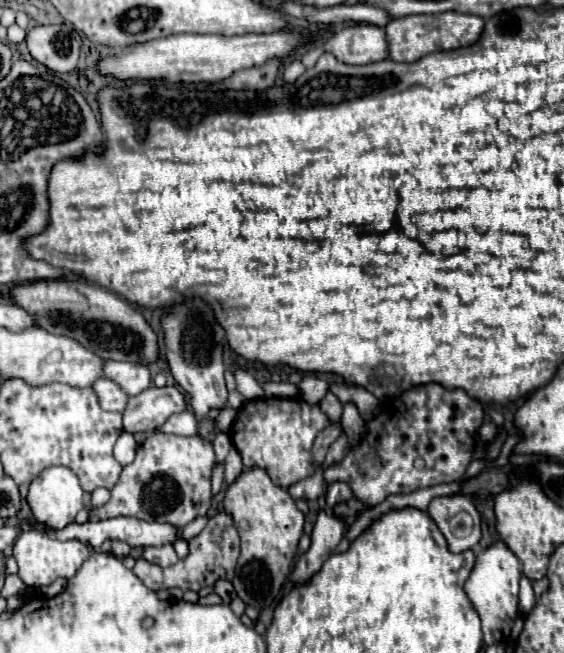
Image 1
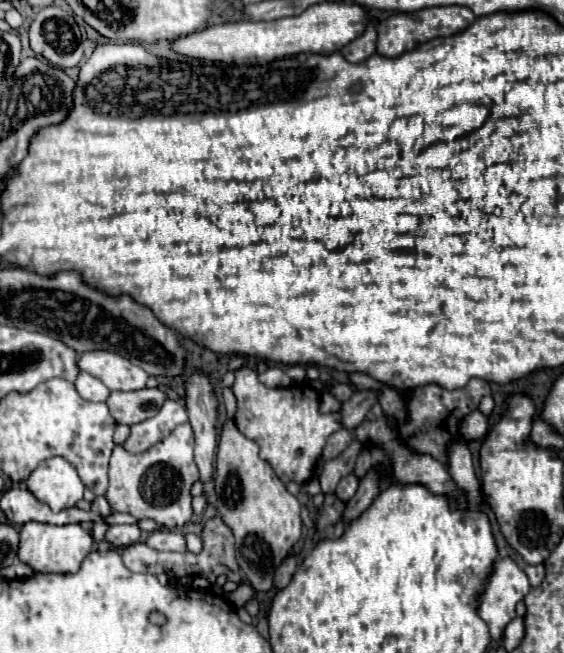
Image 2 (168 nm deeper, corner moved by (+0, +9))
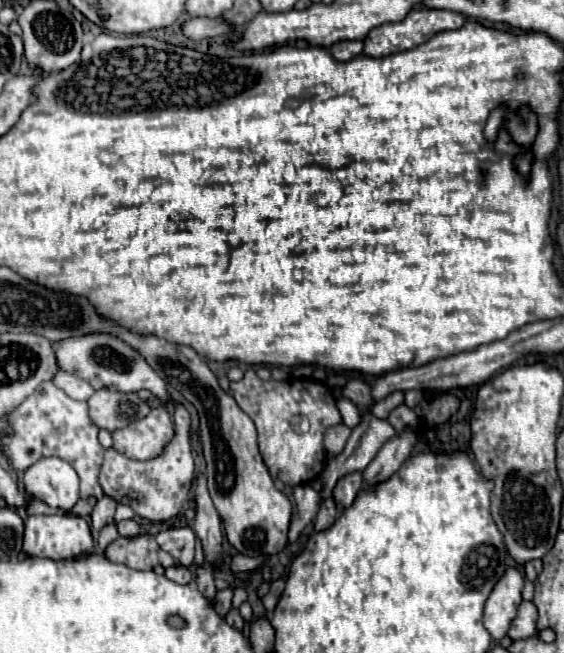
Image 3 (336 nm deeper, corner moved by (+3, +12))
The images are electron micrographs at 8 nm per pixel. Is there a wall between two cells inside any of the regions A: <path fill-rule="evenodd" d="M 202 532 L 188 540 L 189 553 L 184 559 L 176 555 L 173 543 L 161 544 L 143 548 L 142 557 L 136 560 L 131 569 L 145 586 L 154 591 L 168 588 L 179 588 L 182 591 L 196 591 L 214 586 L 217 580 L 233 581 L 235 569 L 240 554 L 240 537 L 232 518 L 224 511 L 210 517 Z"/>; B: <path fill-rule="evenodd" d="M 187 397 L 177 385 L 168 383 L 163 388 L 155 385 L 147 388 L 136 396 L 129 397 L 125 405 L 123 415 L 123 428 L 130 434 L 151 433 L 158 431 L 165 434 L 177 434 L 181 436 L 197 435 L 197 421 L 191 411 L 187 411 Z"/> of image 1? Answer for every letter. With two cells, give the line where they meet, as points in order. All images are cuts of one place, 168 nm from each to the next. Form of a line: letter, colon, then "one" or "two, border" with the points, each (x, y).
A: two, border (142, 557), (162, 566), (171, 565), (179, 559)
B: two, border (185, 410), (172, 413), (156, 430)

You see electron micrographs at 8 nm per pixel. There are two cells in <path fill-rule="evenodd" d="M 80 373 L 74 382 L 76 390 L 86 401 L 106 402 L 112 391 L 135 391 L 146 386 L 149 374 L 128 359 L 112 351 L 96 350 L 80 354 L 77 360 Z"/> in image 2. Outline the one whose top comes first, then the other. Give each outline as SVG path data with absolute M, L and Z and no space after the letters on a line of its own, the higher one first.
M96 350L80 354L80 371L100 379L110 391L135 391L146 386L149 374L112 351Z
M81 371L74 382L76 390L86 401L106 402L111 395L110 389L90 373Z

